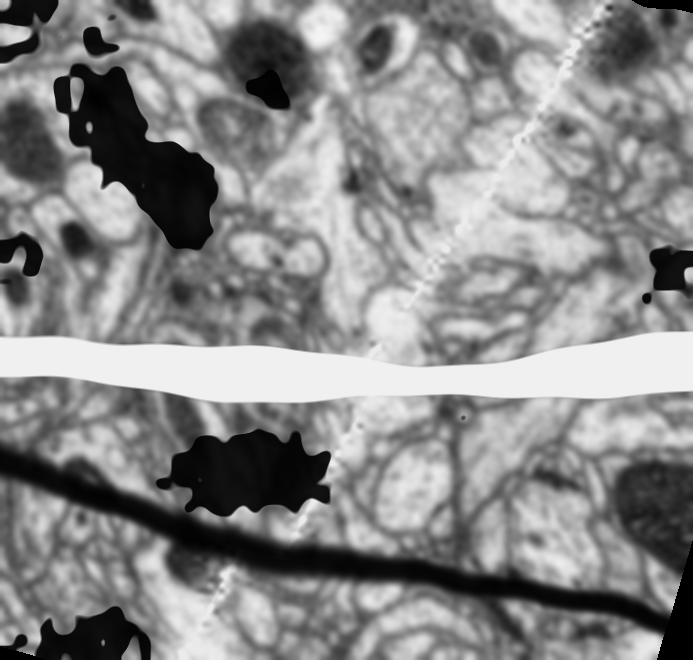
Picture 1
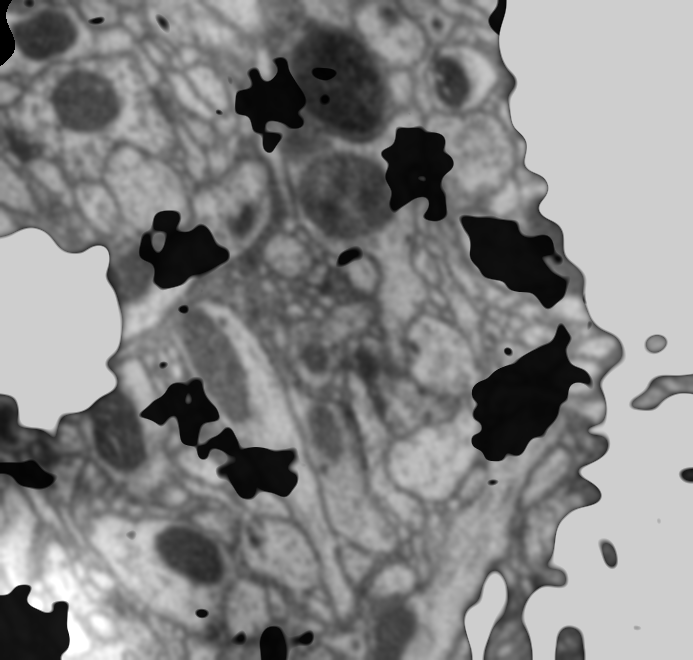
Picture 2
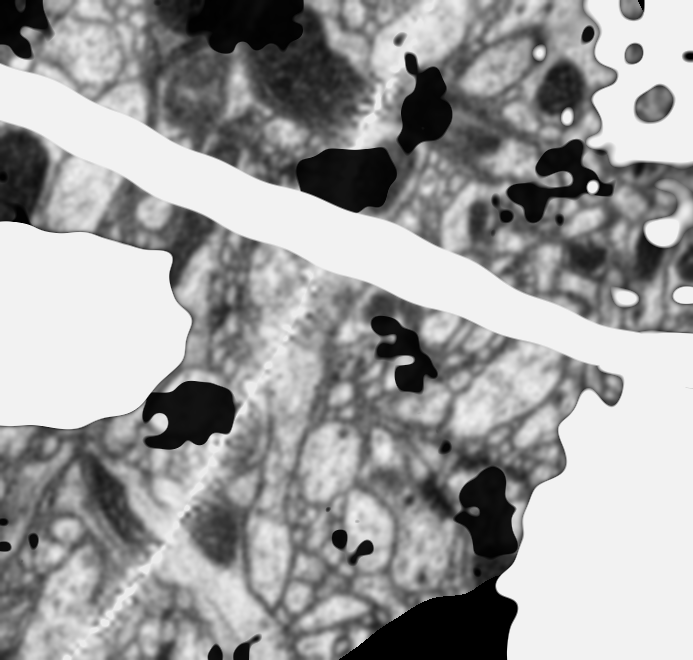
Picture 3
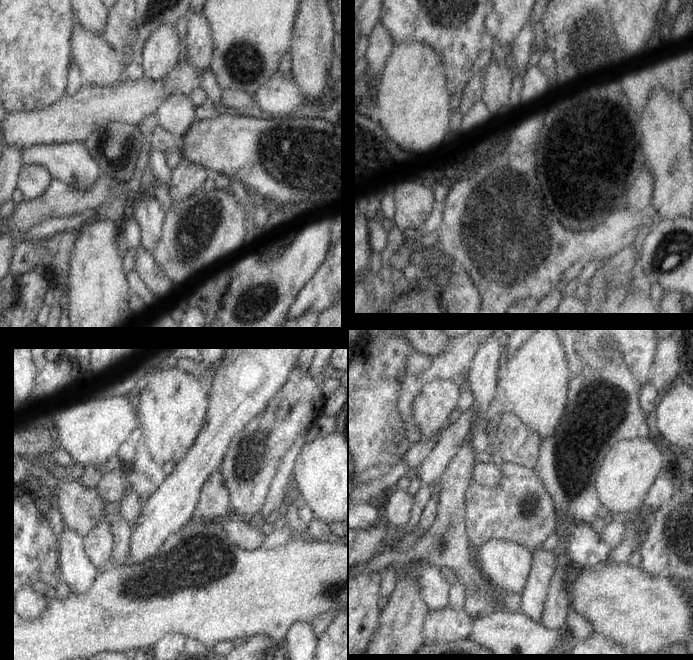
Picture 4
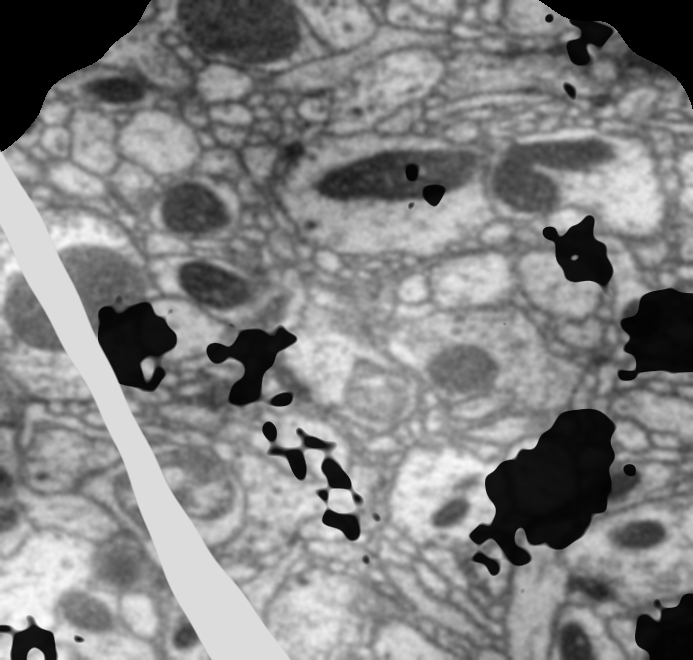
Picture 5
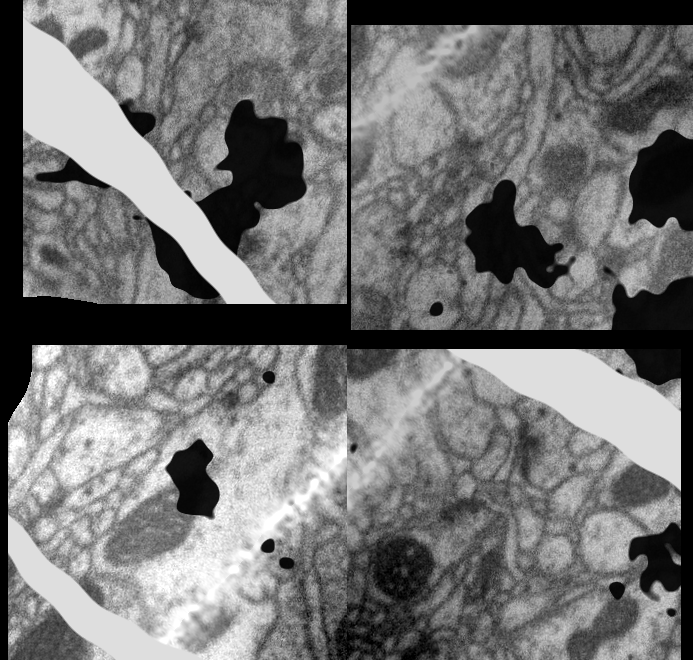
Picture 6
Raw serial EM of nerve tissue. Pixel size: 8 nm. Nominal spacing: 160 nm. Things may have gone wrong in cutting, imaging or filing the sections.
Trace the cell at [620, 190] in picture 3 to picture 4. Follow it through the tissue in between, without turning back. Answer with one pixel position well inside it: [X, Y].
[100, 65]

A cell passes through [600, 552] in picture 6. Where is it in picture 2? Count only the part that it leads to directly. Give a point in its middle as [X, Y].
[432, 463]

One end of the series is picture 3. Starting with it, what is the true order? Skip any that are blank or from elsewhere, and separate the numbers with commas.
3, 4, 2, 1, 5, 6

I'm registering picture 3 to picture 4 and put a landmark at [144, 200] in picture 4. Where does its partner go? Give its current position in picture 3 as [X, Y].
[535, 272]

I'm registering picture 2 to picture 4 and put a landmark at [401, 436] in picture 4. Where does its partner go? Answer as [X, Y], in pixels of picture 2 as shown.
[440, 381]

